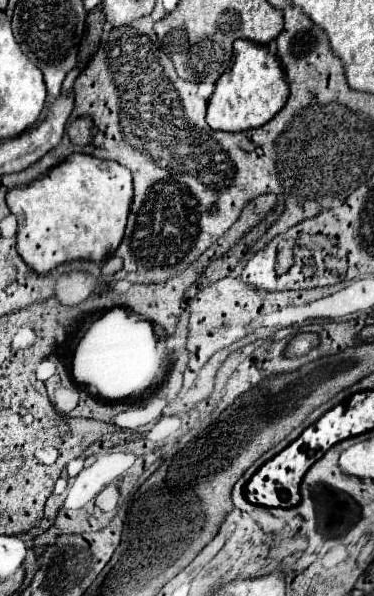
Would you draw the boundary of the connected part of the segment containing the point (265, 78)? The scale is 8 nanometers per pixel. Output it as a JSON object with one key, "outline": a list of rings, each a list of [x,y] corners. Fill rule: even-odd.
{"outline":[[[248,40],[234,42],[234,64],[220,76],[216,90],[208,100],[206,122],[212,130],[244,132],[264,126],[276,112],[282,110],[288,96],[288,84],[280,66],[280,60],[270,54],[266,46],[252,44]]]}

